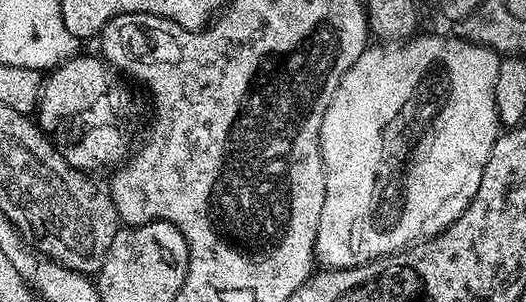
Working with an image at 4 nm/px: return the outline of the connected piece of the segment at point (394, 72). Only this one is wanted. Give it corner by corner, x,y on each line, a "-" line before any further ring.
422,34
407,39
402,45
390,44
387,45
390,47
384,49
373,45
371,48
361,50
358,60
353,62
345,74
339,75
335,83
336,91
322,116
320,125
320,155
326,184
326,196
322,204
322,216
318,220
316,237
316,262
322,264
321,267
329,270
348,270
352,266
364,266
378,258
387,258
421,240
431,239
447,228
449,215
467,206
478,192
484,165
498,137
494,88
501,61
491,49
462,37
439,38
436,34

